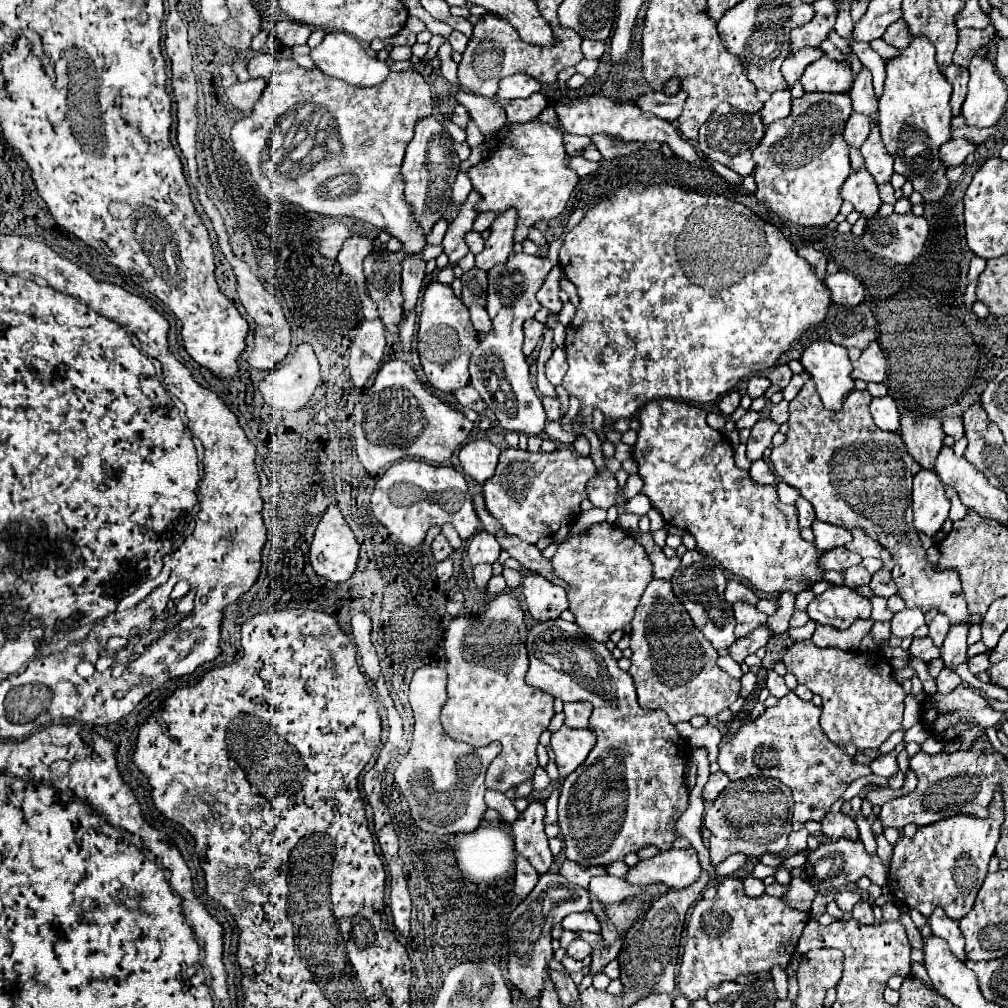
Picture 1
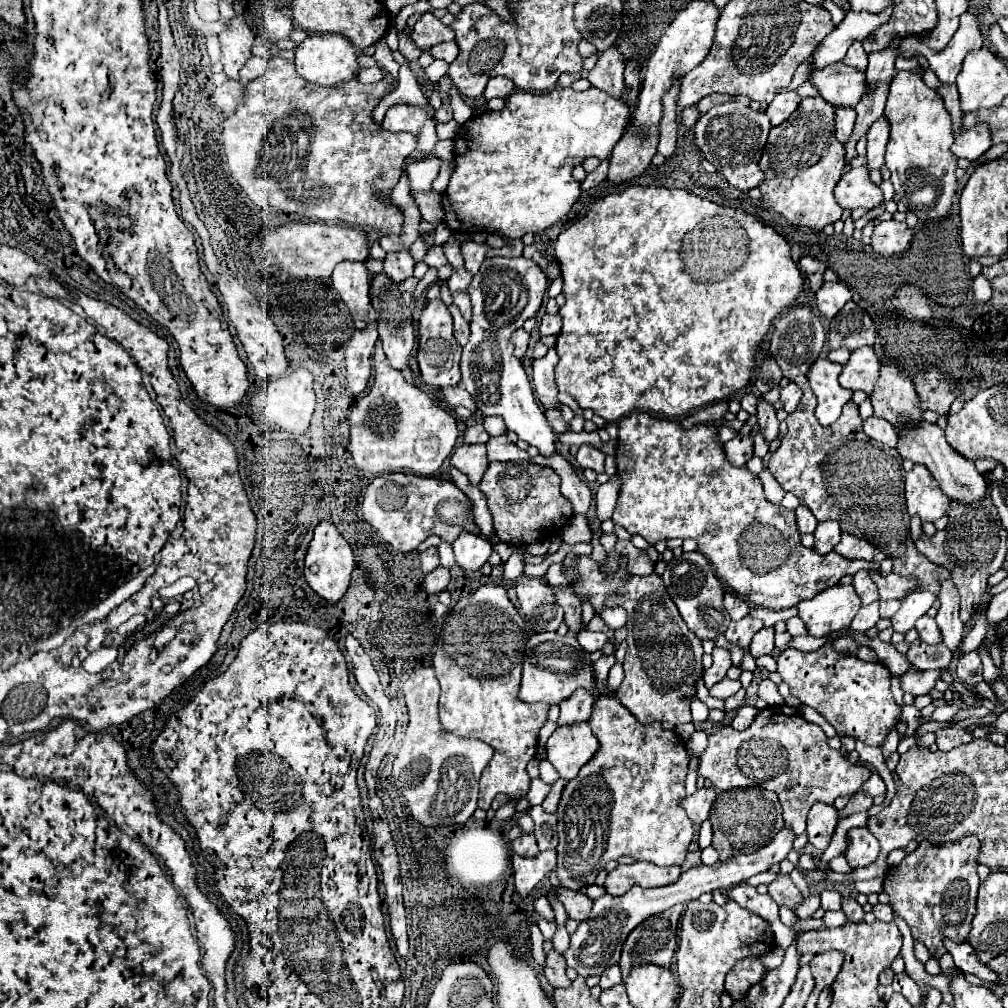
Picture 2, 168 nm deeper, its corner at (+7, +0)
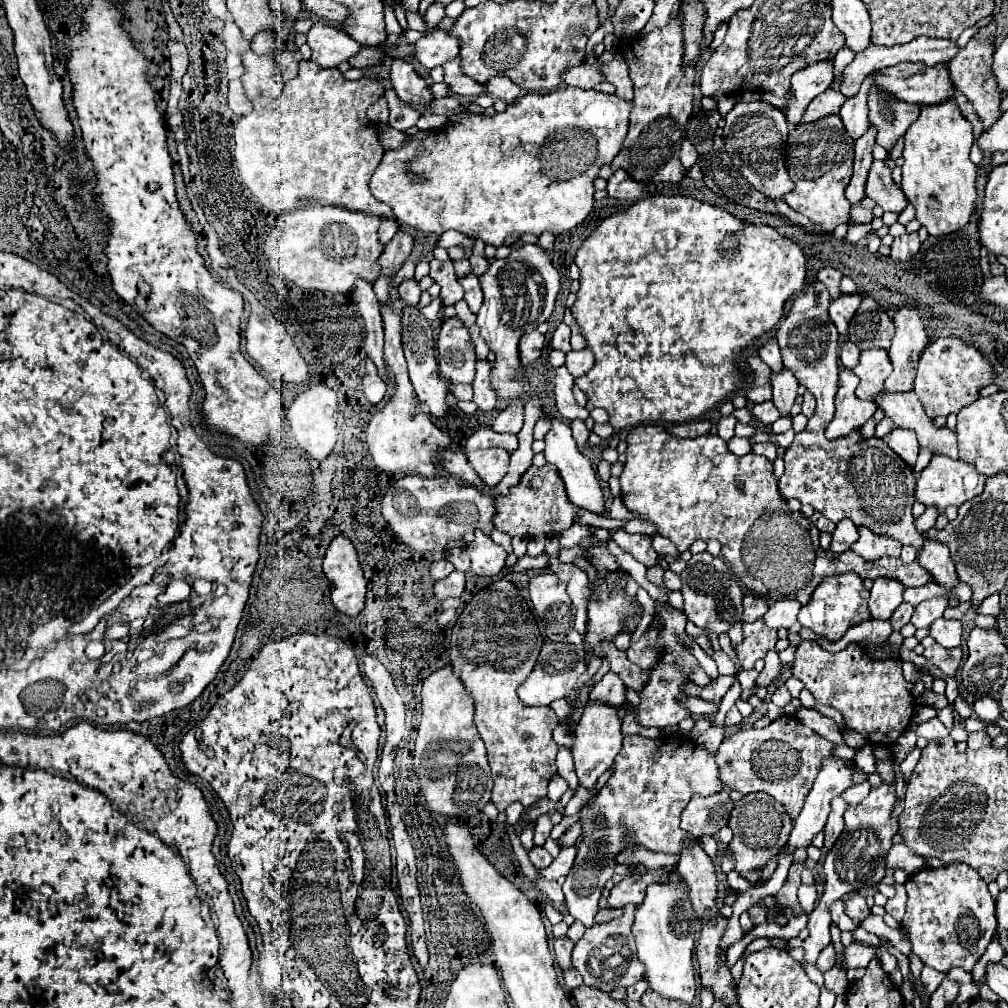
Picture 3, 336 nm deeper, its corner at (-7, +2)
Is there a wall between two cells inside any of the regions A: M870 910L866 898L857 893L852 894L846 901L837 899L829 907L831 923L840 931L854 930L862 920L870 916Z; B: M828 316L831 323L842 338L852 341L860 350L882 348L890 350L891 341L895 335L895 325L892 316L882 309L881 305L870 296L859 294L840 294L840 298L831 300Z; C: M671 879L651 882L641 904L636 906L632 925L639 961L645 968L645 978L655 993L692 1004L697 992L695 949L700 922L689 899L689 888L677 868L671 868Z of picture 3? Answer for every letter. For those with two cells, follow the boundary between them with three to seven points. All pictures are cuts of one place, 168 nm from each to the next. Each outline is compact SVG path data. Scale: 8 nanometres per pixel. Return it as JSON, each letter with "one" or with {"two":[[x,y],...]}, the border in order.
{"A":{"two":[[844,901],[844,911],[857,925]]},"B":{"two":[[863,296],[849,320],[845,337]]},"C":"one"}

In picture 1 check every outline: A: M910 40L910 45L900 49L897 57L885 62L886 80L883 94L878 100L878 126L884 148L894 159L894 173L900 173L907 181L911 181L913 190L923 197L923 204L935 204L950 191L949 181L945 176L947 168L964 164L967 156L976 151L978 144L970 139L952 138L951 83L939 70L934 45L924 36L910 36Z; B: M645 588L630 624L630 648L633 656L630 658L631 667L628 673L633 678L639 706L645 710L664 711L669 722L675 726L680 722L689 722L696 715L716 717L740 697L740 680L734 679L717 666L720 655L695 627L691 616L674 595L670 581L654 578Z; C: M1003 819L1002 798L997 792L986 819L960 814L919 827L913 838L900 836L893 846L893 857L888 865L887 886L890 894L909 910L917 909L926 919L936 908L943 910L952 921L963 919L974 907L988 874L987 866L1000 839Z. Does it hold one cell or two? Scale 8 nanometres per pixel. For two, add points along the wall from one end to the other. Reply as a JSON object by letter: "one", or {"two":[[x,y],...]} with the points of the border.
{"A":{"two":[[952,138],[947,140],[938,149],[938,156],[947,167]]},"B":"one","C":"one"}

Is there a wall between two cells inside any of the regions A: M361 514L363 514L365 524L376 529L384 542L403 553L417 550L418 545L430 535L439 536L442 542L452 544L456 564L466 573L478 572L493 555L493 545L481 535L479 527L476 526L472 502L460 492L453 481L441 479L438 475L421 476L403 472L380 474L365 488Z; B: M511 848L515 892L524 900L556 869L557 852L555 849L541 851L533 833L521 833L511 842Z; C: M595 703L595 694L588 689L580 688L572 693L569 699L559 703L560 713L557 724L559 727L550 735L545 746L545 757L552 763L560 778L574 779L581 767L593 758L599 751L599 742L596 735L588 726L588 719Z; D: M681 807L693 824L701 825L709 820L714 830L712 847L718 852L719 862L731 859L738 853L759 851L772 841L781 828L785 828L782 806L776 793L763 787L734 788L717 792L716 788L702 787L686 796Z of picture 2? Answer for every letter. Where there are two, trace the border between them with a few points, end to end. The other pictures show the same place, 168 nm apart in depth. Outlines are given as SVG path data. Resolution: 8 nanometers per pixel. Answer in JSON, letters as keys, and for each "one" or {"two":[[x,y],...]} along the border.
{"A":{"two":[[480,534],[463,531],[453,543]]},"B":{"two":[[541,851],[534,856],[522,856],[515,852],[513,853]]},"C":{"two":[[587,722],[576,722],[559,726]]},"D":{"two":[[717,792],[708,813],[709,819]]}}

